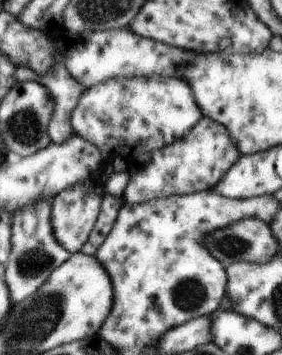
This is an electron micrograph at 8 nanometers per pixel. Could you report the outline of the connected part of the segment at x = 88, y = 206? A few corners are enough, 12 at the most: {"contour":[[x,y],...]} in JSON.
{"contour":[[90,177],[52,200],[56,241],[71,254],[88,241],[104,181]]}

